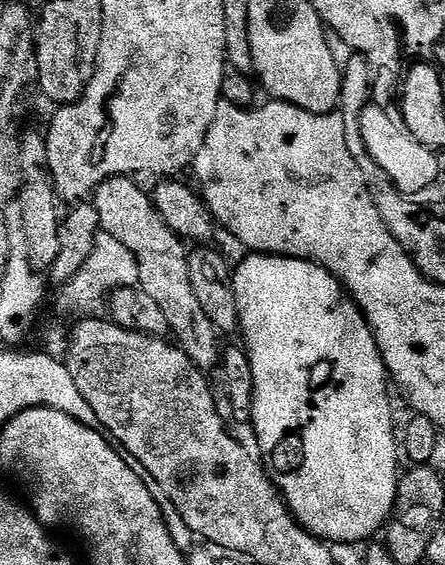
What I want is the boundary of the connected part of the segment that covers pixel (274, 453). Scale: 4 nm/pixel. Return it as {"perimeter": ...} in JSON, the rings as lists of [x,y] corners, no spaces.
{"perimeter":[[[250,252],[245,256],[247,258],[244,259],[239,266],[236,266],[236,269],[233,271],[234,291],[236,292],[236,304],[240,308],[240,334],[241,337],[246,337],[244,349],[248,360],[251,361],[252,384],[254,385],[254,399],[251,404],[251,421],[252,427],[254,426],[254,434],[258,437],[258,446],[262,449],[262,454],[260,453],[261,461],[264,463],[270,477],[274,479],[274,484],[278,487],[278,491],[281,492],[282,497],[286,499],[286,504],[290,507],[290,511],[294,515],[294,518],[304,529],[307,530],[307,532],[330,544],[337,542],[365,543],[367,540],[370,540],[370,537],[372,537],[378,529],[381,531],[383,527],[391,521],[392,515],[395,513],[397,488],[400,479],[400,469],[398,470],[398,454],[400,458],[400,438],[396,433],[396,430],[394,434],[394,410],[390,407],[390,386],[392,387],[392,382],[388,377],[386,361],[382,358],[382,353],[378,347],[378,340],[374,336],[374,331],[371,330],[370,325],[366,322],[366,315],[363,314],[360,307],[356,305],[353,298],[346,293],[345,286],[343,286],[342,283],[330,273],[330,271],[319,266],[317,262],[311,262],[305,258],[287,258],[281,254],[259,254],[257,252]]]}

